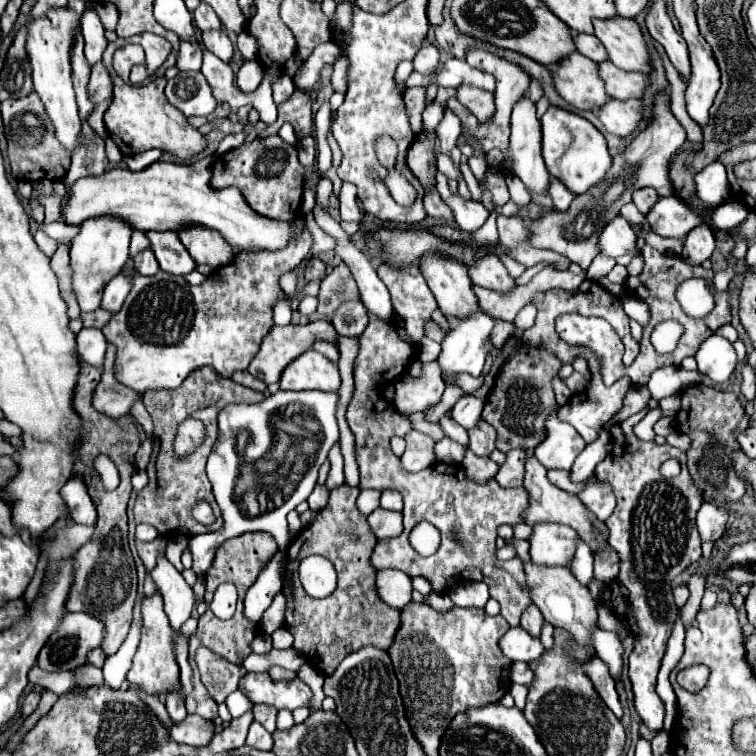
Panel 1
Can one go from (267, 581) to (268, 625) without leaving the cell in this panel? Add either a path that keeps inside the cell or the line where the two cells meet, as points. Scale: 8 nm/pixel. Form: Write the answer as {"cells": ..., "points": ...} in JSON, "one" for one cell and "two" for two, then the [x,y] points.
{"cells":"two","points":[[258,625],[266,609],[272,604],[274,597],[281,593]]}

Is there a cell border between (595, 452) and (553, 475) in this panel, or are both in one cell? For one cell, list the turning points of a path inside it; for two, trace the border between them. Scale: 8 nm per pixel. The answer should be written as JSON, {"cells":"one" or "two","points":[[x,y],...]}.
{"cells":"two","points":[[569,471],[572,483],[585,483]]}

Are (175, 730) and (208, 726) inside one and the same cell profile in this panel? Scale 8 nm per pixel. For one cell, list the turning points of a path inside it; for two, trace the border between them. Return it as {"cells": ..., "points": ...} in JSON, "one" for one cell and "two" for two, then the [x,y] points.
{"cells":"one","points":[[192,730]]}

